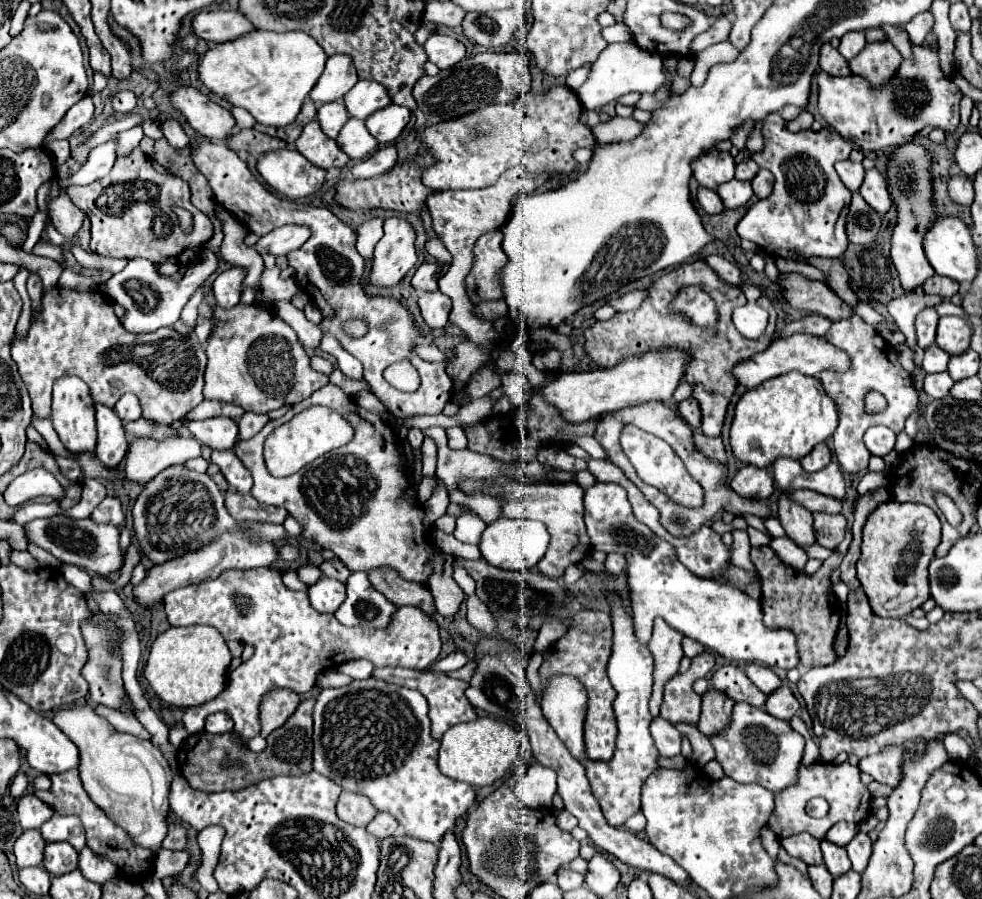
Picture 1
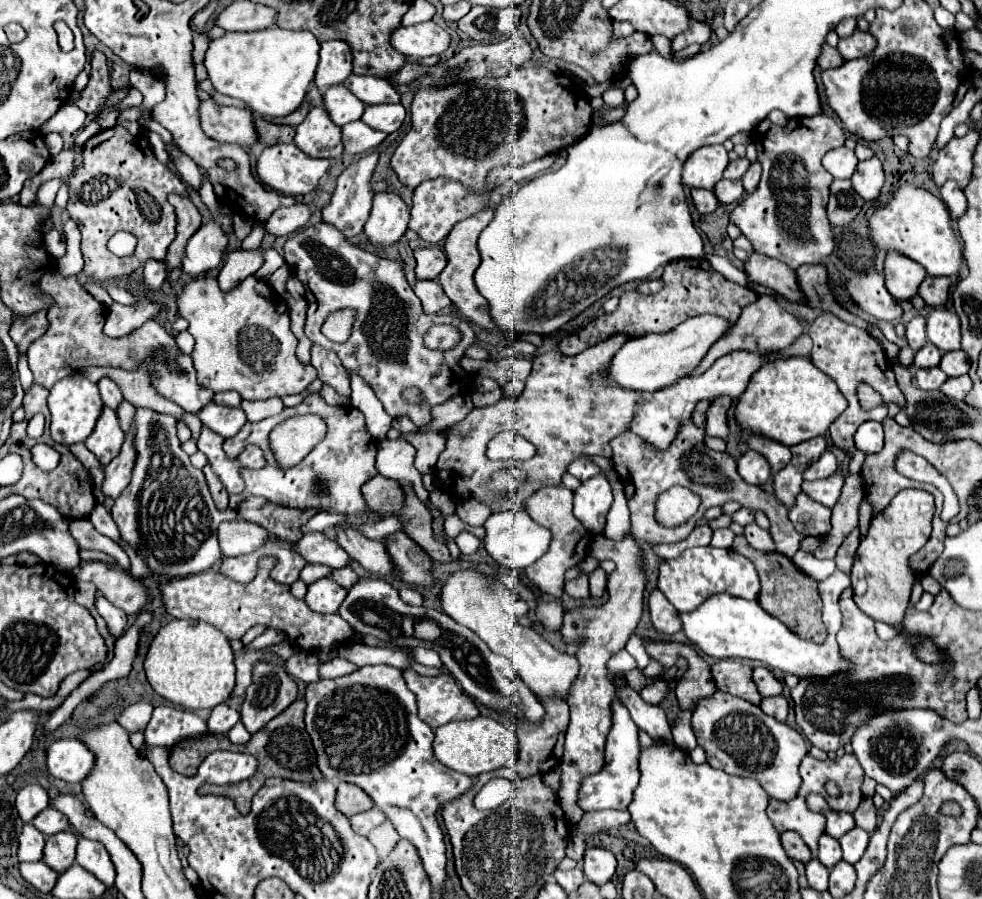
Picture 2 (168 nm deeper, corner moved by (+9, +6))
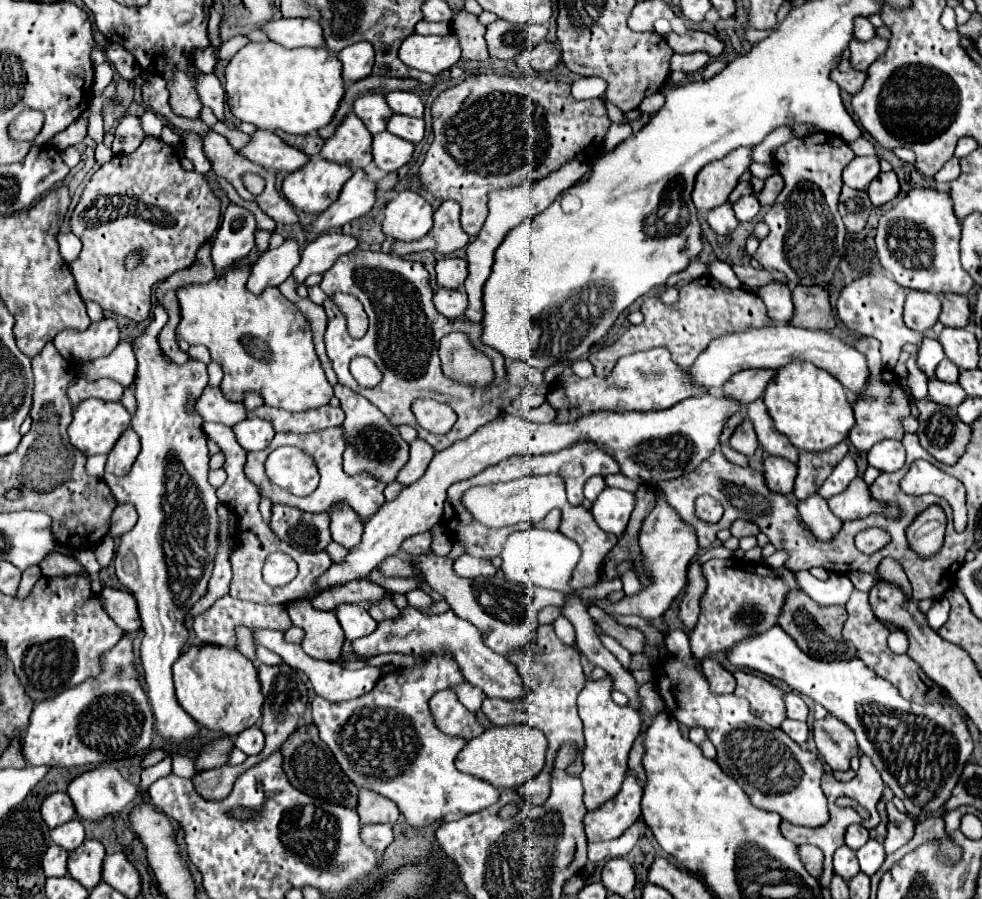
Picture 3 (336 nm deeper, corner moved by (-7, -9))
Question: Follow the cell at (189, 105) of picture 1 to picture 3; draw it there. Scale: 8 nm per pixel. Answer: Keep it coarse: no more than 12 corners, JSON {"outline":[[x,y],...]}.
{"outline":[[256,130],[240,156],[276,172],[308,162],[270,130]]}

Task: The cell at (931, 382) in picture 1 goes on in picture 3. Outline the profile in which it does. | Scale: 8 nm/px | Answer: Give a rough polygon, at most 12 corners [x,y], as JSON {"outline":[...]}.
{"outline":[[932,378],[928,396],[936,404],[956,408],[966,392],[960,384]]}

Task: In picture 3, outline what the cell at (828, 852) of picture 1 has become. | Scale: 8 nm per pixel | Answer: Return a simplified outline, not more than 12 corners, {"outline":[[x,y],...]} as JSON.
{"outline":[[840,846],[834,872],[852,880],[860,872],[854,850]]}

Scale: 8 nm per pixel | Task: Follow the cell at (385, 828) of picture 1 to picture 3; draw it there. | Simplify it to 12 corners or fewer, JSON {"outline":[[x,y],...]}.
{"outline":[[390,824],[362,826],[364,844],[384,852],[394,840]]}

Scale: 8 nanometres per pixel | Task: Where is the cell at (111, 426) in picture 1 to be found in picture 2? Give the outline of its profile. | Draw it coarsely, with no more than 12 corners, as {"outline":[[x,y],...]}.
{"outline":[[104,407],[86,447],[102,465],[120,453],[124,431]]}

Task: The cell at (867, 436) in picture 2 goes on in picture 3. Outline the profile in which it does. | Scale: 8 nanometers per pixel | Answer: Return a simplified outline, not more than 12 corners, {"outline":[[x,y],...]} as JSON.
{"outline":[[880,440],[868,452],[868,464],[880,472],[904,466],[906,452],[898,440]]}

